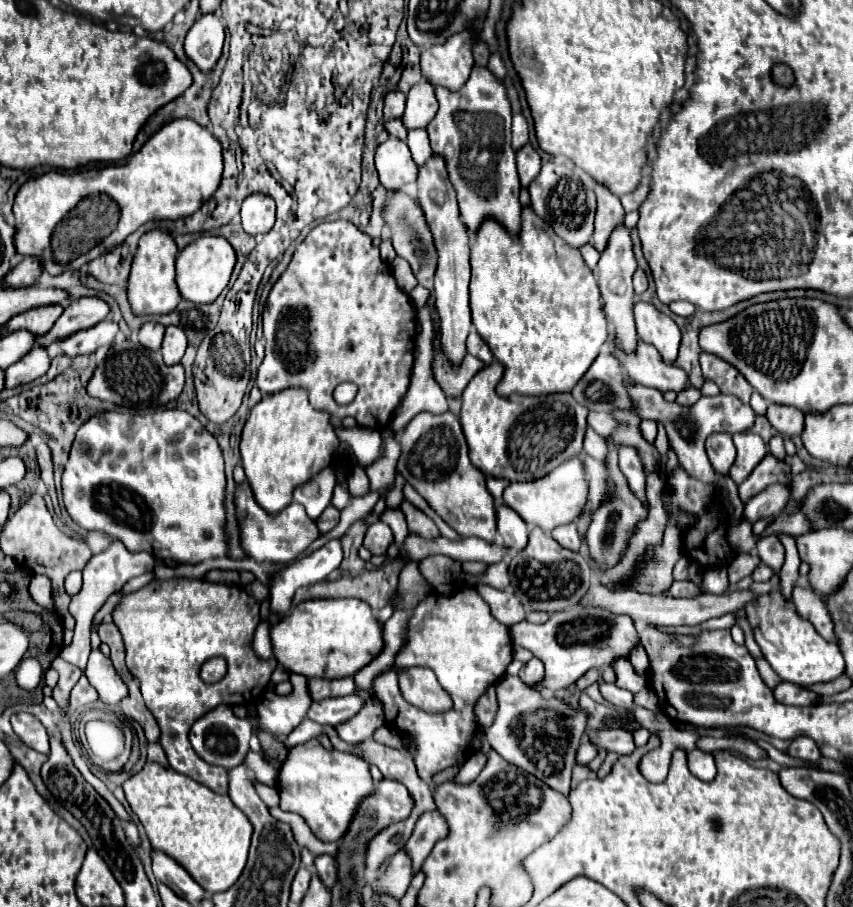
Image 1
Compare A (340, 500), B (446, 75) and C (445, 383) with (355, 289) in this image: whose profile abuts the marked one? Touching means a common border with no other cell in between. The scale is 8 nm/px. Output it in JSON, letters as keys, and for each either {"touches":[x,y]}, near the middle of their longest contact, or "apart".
{"A":"apart","B":"apart","C":"apart"}

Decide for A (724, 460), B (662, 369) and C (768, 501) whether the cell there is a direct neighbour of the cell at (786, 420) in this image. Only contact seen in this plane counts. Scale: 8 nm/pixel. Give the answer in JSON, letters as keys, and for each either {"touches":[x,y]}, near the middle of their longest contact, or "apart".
{"A":"apart","B":"apart","C":"apart"}

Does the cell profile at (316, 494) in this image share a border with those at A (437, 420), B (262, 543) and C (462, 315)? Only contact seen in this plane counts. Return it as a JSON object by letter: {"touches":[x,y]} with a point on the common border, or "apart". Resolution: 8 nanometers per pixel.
{"A":"apart","B":{"touches":[304,510]},"C":"apart"}

